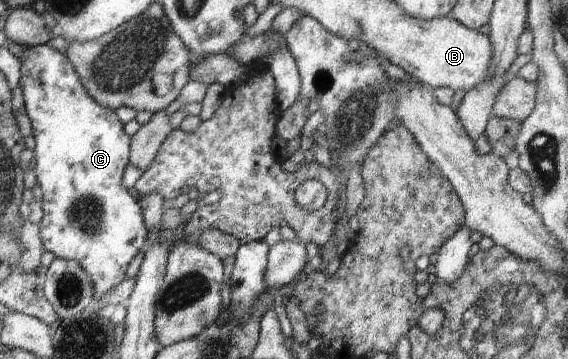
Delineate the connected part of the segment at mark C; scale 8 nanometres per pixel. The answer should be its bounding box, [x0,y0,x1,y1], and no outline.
[19,45,148,299]

